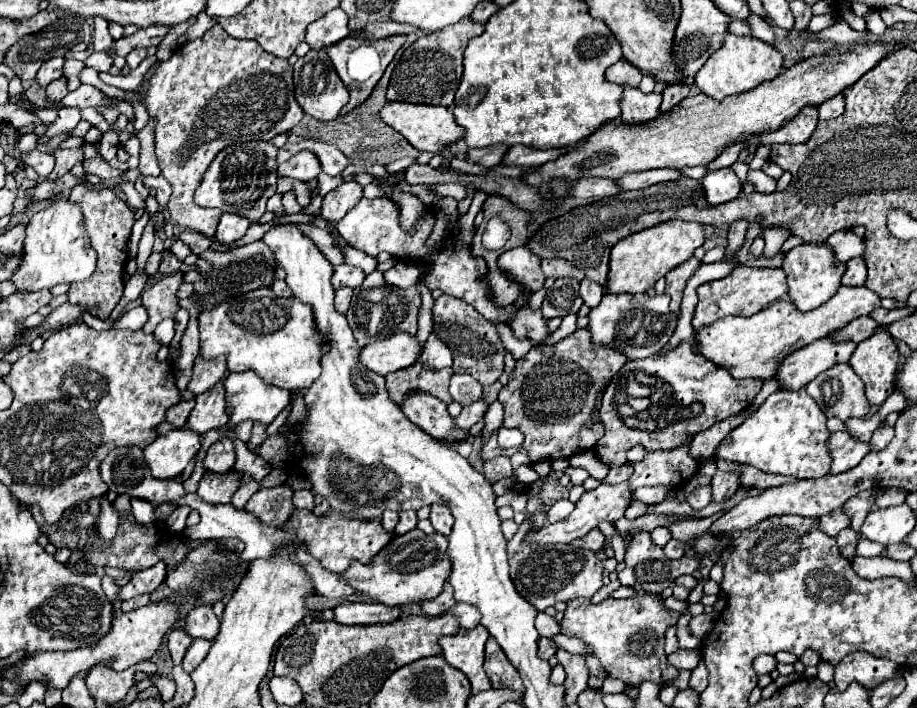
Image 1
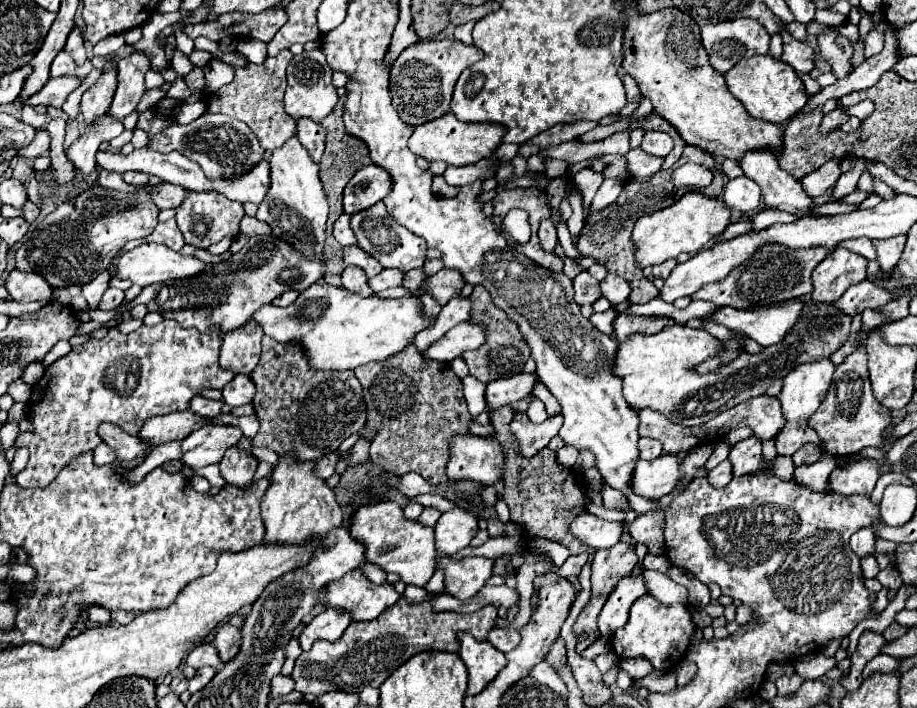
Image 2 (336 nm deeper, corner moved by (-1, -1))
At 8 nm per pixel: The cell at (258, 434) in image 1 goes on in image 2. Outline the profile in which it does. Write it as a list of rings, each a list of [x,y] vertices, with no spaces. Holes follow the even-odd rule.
[[[263,337],[261,347],[261,359],[249,375],[257,387],[253,407],[261,421],[261,429],[253,437],[255,447],[269,447],[277,455],[293,453],[299,459],[319,459],[337,451],[349,435],[365,427],[367,405],[353,371],[309,369],[309,361],[297,345],[281,345],[271,337]]]

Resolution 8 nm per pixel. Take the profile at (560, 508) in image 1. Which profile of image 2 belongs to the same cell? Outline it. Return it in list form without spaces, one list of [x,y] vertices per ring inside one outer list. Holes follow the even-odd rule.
[[[581,513],[571,523],[571,533],[591,549],[607,549],[619,543],[623,533],[623,523],[605,521],[591,513]]]

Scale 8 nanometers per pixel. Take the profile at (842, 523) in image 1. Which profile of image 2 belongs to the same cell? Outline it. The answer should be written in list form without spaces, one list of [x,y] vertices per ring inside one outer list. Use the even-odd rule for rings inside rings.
[[[867,527],[867,529],[859,529],[857,533],[853,533],[851,549],[853,549],[853,553],[857,553],[857,557],[875,555],[875,533],[873,533],[873,529]]]

